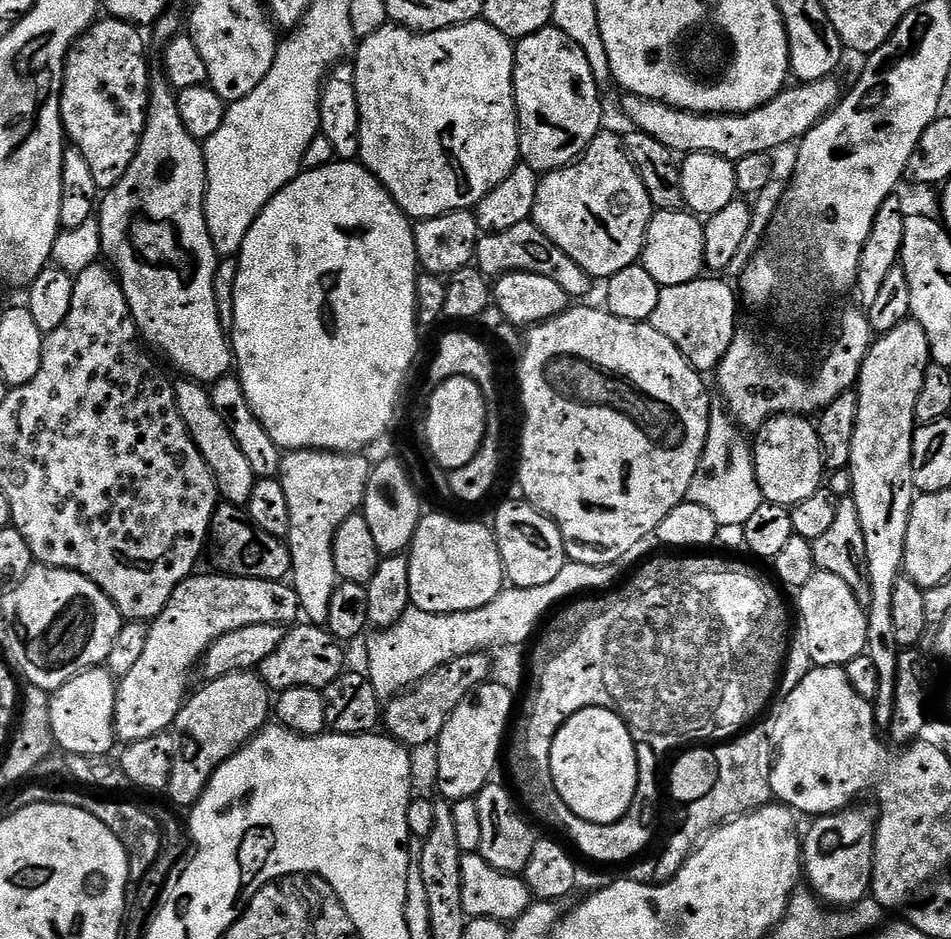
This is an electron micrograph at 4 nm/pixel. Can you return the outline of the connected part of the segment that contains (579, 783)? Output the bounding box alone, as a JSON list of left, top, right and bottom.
[550,708,640,824]

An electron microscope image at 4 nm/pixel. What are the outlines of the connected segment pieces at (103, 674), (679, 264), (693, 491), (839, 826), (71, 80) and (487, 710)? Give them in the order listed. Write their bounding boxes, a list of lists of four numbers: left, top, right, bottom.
[[48,666,118,758],[642,210,705,288],[686,407,765,529],[802,806,878,910],[60,18,150,189],[434,682,514,801]]

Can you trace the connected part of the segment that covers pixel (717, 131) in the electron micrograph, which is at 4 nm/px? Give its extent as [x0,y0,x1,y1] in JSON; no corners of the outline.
[624,78,842,161]

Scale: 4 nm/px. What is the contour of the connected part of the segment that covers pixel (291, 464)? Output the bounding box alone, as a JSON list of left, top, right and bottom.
[278,450,373,625]

